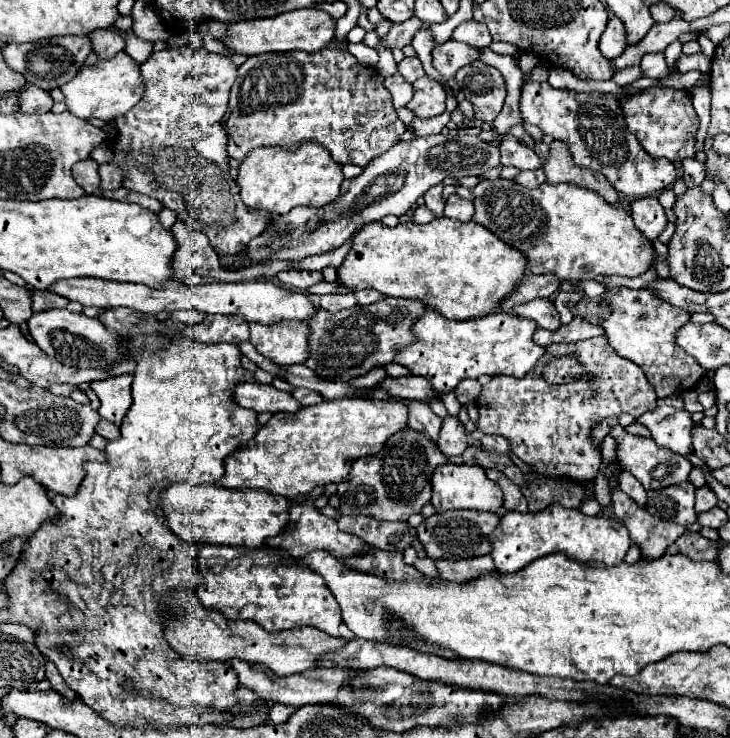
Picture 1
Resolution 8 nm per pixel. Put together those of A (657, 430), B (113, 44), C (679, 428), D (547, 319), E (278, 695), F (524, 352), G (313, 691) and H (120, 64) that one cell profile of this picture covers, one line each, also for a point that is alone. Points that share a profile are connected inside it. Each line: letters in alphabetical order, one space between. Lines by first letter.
A C
B
D
E G
F
H

